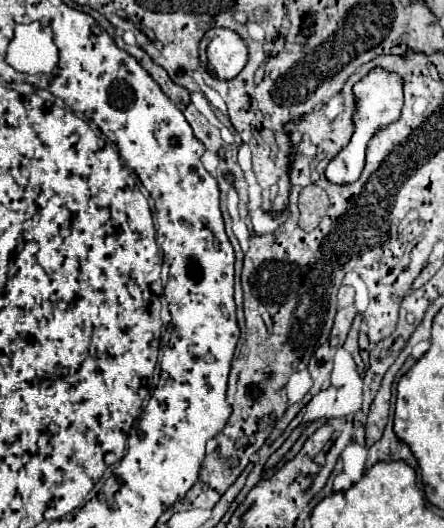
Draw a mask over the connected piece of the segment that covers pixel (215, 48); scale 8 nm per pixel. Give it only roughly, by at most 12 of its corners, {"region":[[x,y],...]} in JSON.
{"region":[[216,27],[200,41],[210,75],[234,79],[248,61],[236,31]]}

